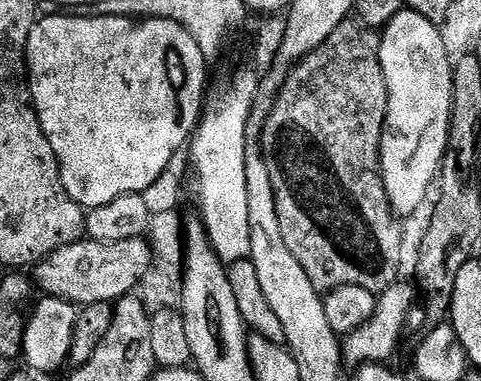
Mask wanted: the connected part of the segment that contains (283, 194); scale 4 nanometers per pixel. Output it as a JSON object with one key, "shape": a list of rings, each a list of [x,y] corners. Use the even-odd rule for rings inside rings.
{"shape":[[[348,19],[348,20],[345,20],[345,21],[343,21],[343,22],[342,22],[342,23],[341,23],[341,27],[337,27],[337,31],[333,31],[333,35],[329,35],[329,39],[325,39],[325,43],[321,43],[321,47],[317,47],[317,48],[316,48],[316,49],[315,49],[315,50],[314,50],[314,51],[313,51],[313,52],[312,52],[312,53],[310,53],[310,54],[309,54],[309,56],[307,56],[307,57],[306,57],[306,58],[305,58],[305,59],[304,59],[304,61],[300,61],[300,62],[299,62],[299,64],[298,64],[298,65],[296,65],[296,66],[295,66],[295,68],[294,68],[294,69],[292,69],[292,70],[291,70],[291,73],[290,73],[290,75],[288,75],[288,76],[287,76],[287,82],[286,82],[286,83],[284,83],[284,84],[283,84],[283,89],[282,89],[282,91],[280,91],[280,92],[279,92],[279,97],[278,97],[278,99],[276,99],[276,100],[275,100],[275,106],[274,106],[274,107],[273,107],[273,111],[272,111],[272,112],[271,112],[271,113],[270,113],[270,115],[268,115],[268,117],[267,117],[267,126],[266,126],[266,127],[264,127],[264,129],[263,129],[263,135],[264,135],[264,138],[265,138],[265,141],[266,141],[266,144],[267,144],[267,145],[268,145],[268,146],[269,146],[269,149],[270,149],[270,152],[271,152],[271,153],[272,153],[272,154],[273,154],[273,157],[274,157],[274,153],[273,153],[273,152],[275,152],[275,157],[276,157],[276,159],[277,159],[277,160],[279,160],[279,169],[280,169],[280,170],[279,170],[279,169],[278,169],[278,172],[279,172],[279,173],[280,173],[280,174],[281,174],[281,177],[282,177],[282,173],[281,173],[281,172],[283,172],[283,177],[284,177],[284,179],[285,179],[285,180],[287,180],[287,181],[283,181],[283,177],[282,177],[282,179],[279,179],[279,180],[276,180],[276,183],[275,183],[275,198],[276,198],[276,199],[277,199],[277,213],[278,213],[278,215],[279,215],[279,218],[280,218],[280,219],[281,219],[281,233],[282,233],[282,234],[283,234],[283,235],[285,235],[285,243],[286,243],[286,244],[288,244],[288,246],[289,246],[289,251],[293,251],[293,255],[297,255],[297,263],[301,263],[301,267],[305,267],[305,275],[309,275],[309,279],[310,279],[310,280],[311,280],[311,282],[312,282],[312,283],[313,283],[313,287],[314,287],[314,288],[315,288],[315,289],[318,289],[318,290],[319,290],[319,292],[320,292],[320,294],[323,294],[323,295],[326,295],[326,294],[328,294],[328,293],[330,293],[330,292],[331,292],[331,290],[333,290],[333,289],[336,289],[336,288],[337,288],[337,287],[349,287],[349,286],[350,286],[350,285],[352,285],[352,286],[353,286],[353,287],[365,287],[365,291],[373,291],[373,292],[374,292],[374,293],[375,293],[375,294],[376,294],[376,295],[378,295],[378,294],[381,294],[381,293],[384,293],[384,291],[386,291],[386,290],[387,290],[387,288],[389,288],[389,287],[390,287],[390,285],[394,285],[394,284],[395,284],[395,282],[396,282],[396,281],[398,281],[398,280],[400,280],[400,277],[401,277],[401,273],[399,273],[399,268],[401,268],[401,267],[402,267],[402,265],[403,265],[403,229],[402,229],[402,227],[401,227],[401,226],[399,226],[399,224],[401,224],[401,221],[400,221],[400,218],[399,218],[399,217],[398,217],[398,216],[397,216],[397,214],[396,214],[396,212],[395,212],[395,210],[394,210],[394,209],[392,209],[392,208],[391,208],[391,200],[390,200],[390,199],[389,199],[389,195],[388,195],[388,194],[387,194],[387,191],[386,191],[386,187],[385,187],[385,183],[384,183],[384,182],[383,182],[383,167],[382,167],[382,163],[381,163],[381,143],[382,143],[382,142],[383,142],[383,130],[384,130],[384,128],[385,128],[385,126],[386,126],[386,123],[387,123],[387,84],[386,84],[386,83],[385,83],[385,71],[384,71],[384,70],[383,70],[383,68],[382,68],[382,67],[381,67],[381,55],[380,55],[380,54],[379,54],[379,43],[380,43],[380,40],[381,40],[381,37],[380,37],[380,34],[379,34],[379,33],[378,33],[378,32],[376,32],[376,30],[374,30],[374,29],[372,29],[372,28],[371,28],[371,26],[369,26],[369,25],[364,25],[364,24],[363,24],[363,22],[362,22],[362,21],[360,21],[360,20],[358,20],[358,19]]]}

